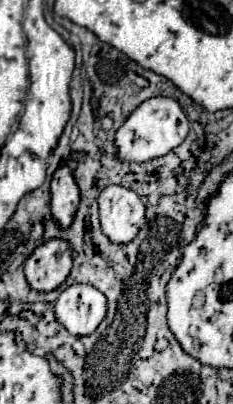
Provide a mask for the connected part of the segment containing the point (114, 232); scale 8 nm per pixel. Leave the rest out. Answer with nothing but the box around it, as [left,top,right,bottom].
[100,186,146,244]

